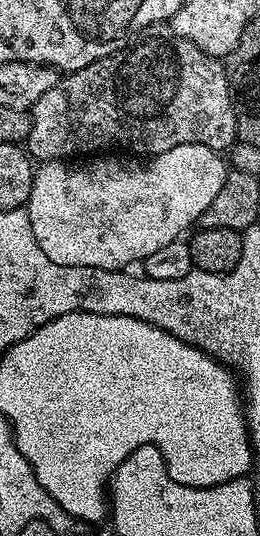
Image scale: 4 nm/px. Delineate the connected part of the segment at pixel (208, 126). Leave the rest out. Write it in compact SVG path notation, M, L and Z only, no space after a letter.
M166 23L150 26L149 29L141 35L135 36L133 40L117 49L112 55L101 57L96 63L88 63L88 67L76 69L59 76L58 82L52 87L48 87L48 91L44 91L44 95L40 95L40 99L36 99L34 108L29 110L29 115L30 133L26 136L24 148L31 158L38 163L74 159L70 157L76 156L77 153L98 155L103 151L118 151L114 149L123 149L126 152L123 154L126 155L153 155L164 151L172 151L172 147L180 147L181 145L199 145L215 151L226 151L238 141L234 100L230 97L230 84L226 78L225 64L219 58L200 51L200 47L196 47L196 43L188 43L188 39L176 35L176 31Z

